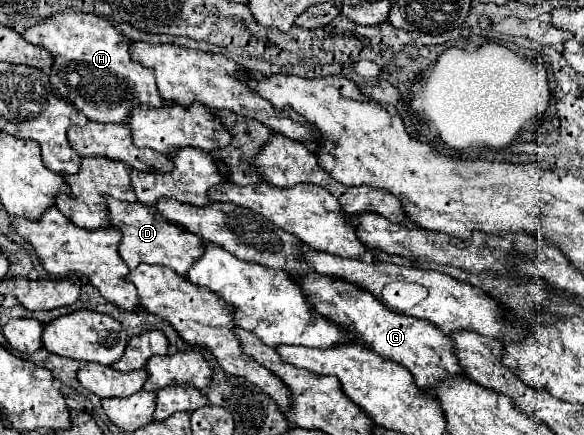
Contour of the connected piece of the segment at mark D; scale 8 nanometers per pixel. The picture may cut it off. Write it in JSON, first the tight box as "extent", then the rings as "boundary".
{"extent":[107,198,205,278],"boundary":[[[107,198],[107,206],[109,206],[109,216],[111,216],[113,228],[123,232],[121,258],[125,260],[129,270],[135,270],[141,262],[147,262],[147,264],[167,266],[173,272],[177,272],[181,278],[185,278],[187,270],[205,252],[205,240],[197,238],[195,234],[189,234],[183,226],[177,226],[177,224],[165,220],[157,212],[157,208],[141,206],[139,202],[135,202],[135,204],[119,202],[115,198]]]}

